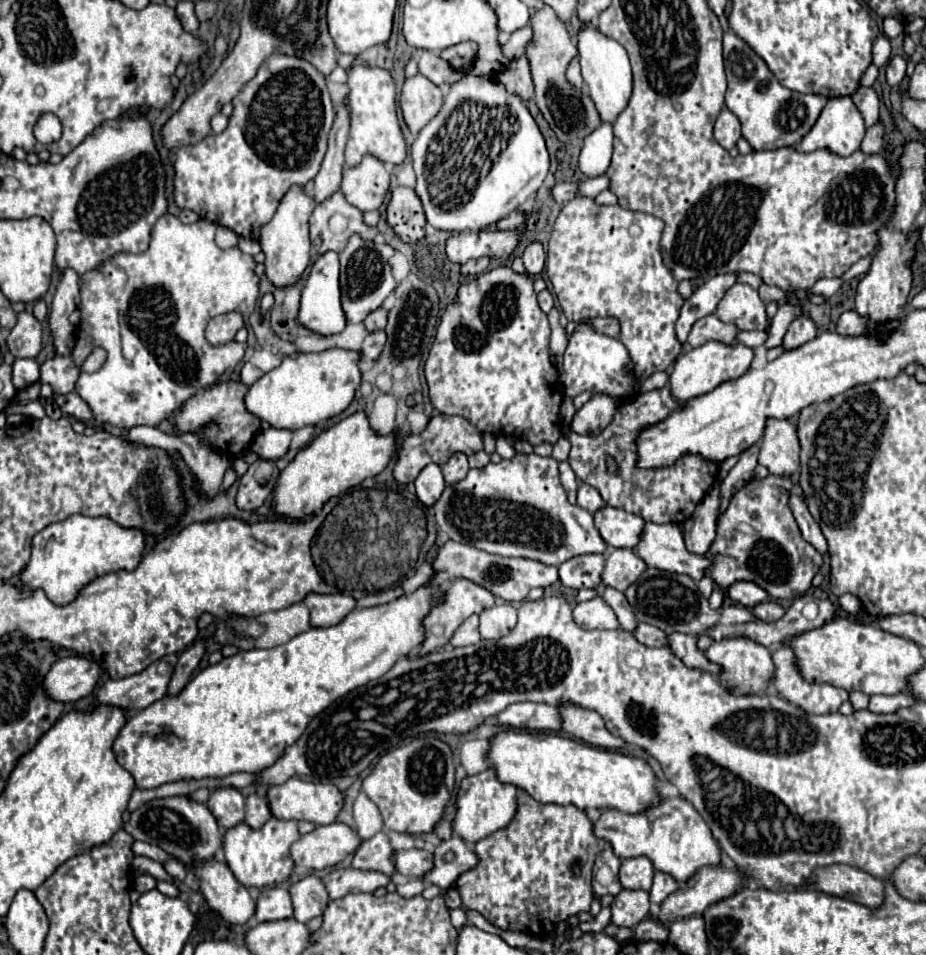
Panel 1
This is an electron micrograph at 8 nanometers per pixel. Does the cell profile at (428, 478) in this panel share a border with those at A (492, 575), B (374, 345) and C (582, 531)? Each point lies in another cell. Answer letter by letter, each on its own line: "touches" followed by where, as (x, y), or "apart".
A: apart
B: apart
C: touches (439, 497)

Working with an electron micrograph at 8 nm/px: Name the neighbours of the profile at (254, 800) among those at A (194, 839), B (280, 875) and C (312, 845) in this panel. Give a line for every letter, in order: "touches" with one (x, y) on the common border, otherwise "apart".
A: apart
B: touches (260, 827)
C: apart

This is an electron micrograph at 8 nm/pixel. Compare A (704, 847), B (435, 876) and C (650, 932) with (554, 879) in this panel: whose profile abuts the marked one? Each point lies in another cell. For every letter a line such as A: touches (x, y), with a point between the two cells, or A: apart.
A: touches (597, 836)
B: touches (472, 867)
C: apart

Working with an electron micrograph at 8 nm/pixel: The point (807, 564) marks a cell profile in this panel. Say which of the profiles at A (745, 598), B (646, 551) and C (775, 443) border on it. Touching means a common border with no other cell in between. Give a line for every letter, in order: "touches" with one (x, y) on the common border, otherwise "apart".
A: touches (751, 581)
B: touches (713, 563)
C: touches (779, 475)

